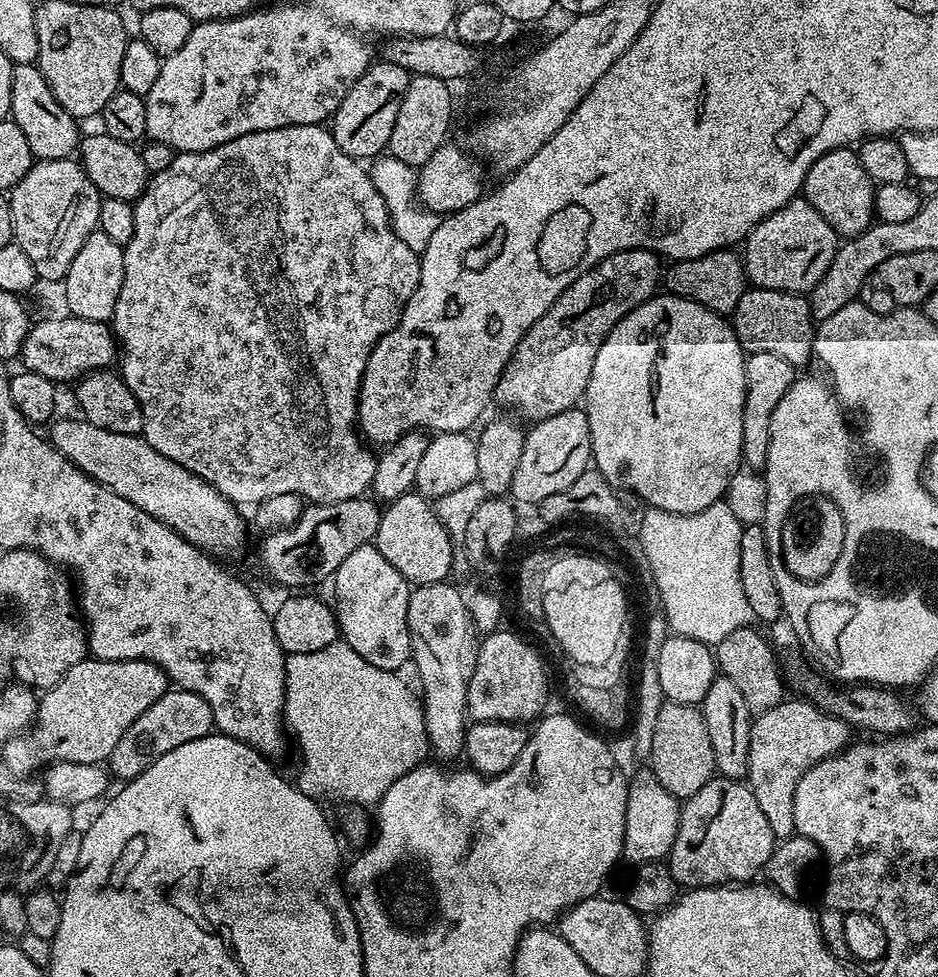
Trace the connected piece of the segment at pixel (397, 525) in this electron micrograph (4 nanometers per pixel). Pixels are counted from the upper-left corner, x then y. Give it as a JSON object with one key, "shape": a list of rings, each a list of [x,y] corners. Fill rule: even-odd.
{"shape":[[[410,491],[402,498],[391,501],[381,511],[376,539],[376,549],[408,580],[409,585],[443,584],[452,572],[454,543],[446,526],[439,520],[435,507],[423,496]]]}

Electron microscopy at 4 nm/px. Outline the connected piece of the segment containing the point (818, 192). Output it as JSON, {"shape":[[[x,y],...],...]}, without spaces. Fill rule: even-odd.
{"shape":[[[851,147],[835,148],[822,154],[822,158],[814,161],[804,179],[802,196],[803,199],[810,202],[810,206],[814,206],[814,210],[818,210],[818,214],[822,214],[822,218],[835,230],[837,237],[851,238],[857,236],[874,223],[876,188],[872,179],[866,174],[859,155]]]}

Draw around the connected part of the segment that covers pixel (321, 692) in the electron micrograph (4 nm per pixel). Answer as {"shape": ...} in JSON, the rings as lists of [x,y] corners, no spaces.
{"shape":[[[337,642],[326,646],[326,650],[314,650],[314,654],[294,654],[284,662],[284,723],[287,731],[294,737],[294,744],[300,747],[300,777],[295,777],[294,783],[300,791],[305,792],[313,800],[345,800],[348,806],[375,806],[381,798],[410,770],[414,770],[429,755],[428,735],[424,729],[424,705],[421,697],[415,691],[411,692],[404,684],[388,684],[390,674],[378,666],[370,666],[362,654],[354,654],[349,644]]]}

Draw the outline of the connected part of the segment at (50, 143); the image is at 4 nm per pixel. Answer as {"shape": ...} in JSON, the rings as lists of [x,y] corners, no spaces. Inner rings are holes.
{"shape":[[[14,64],[14,99],[10,101],[12,115],[10,117],[26,134],[26,142],[30,142],[30,150],[37,161],[66,160],[77,151],[82,139],[82,132],[76,129],[77,117],[72,116],[54,98],[54,90],[46,82],[36,64]]]}

